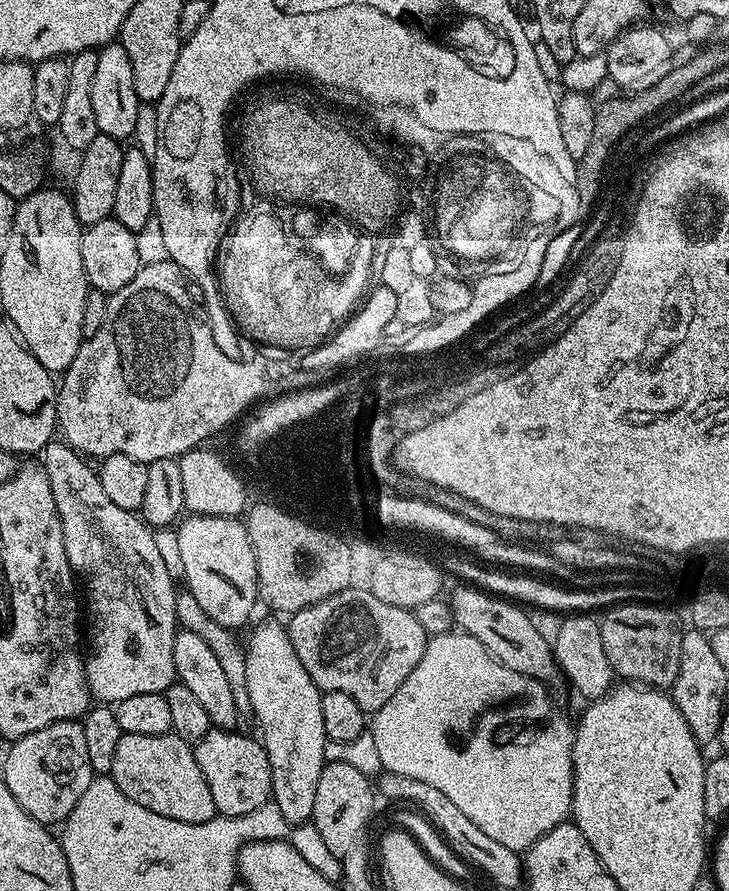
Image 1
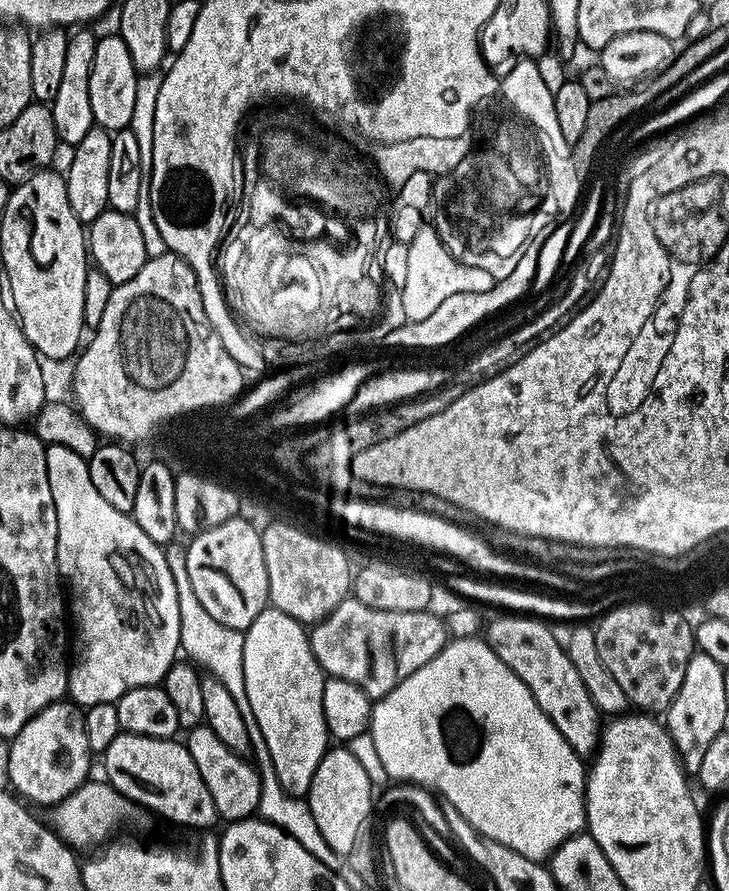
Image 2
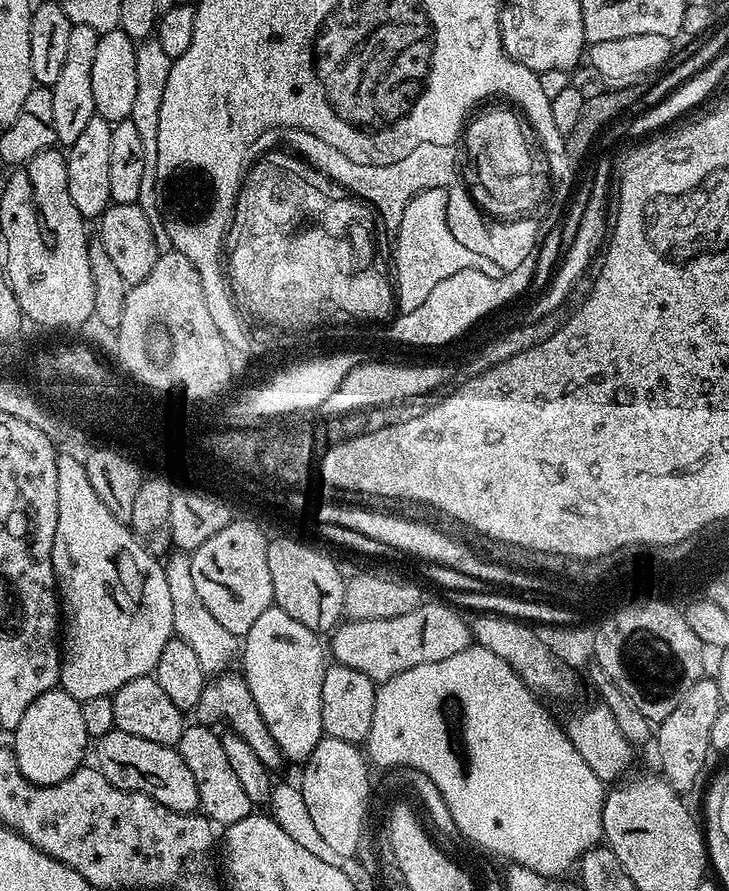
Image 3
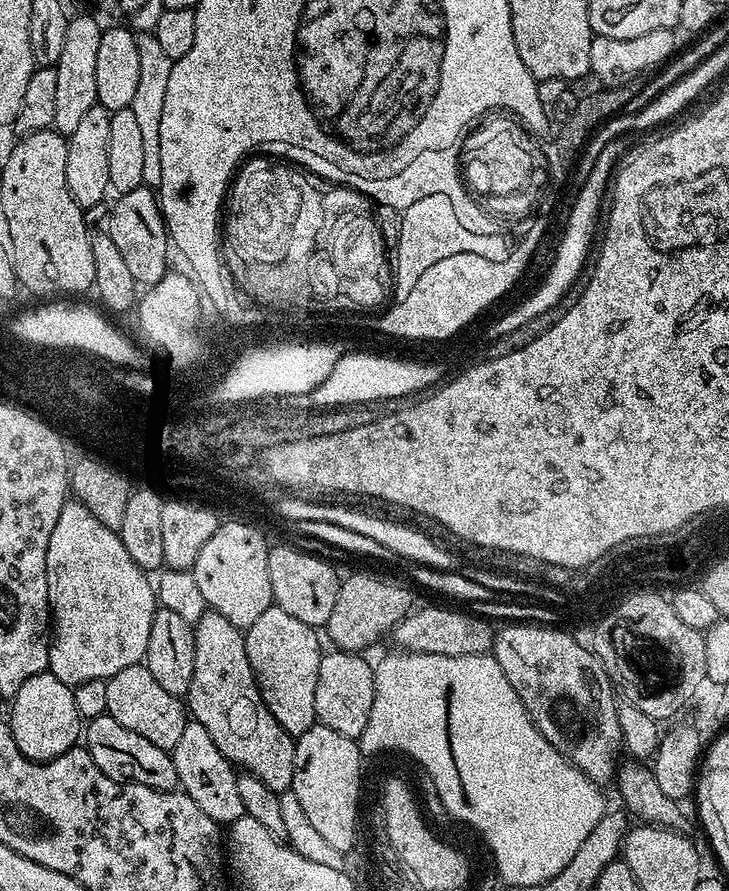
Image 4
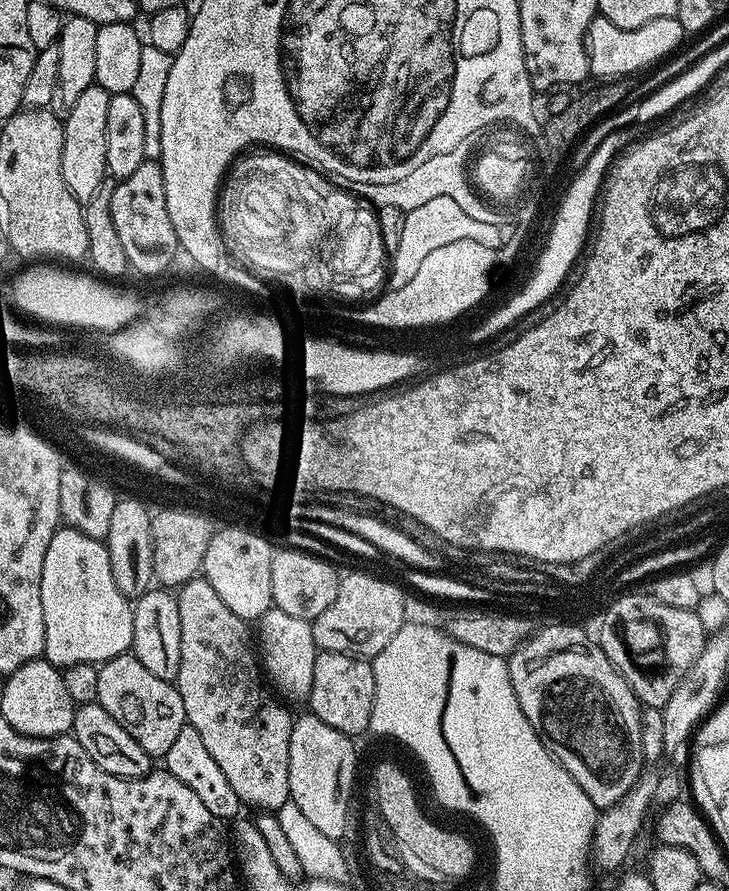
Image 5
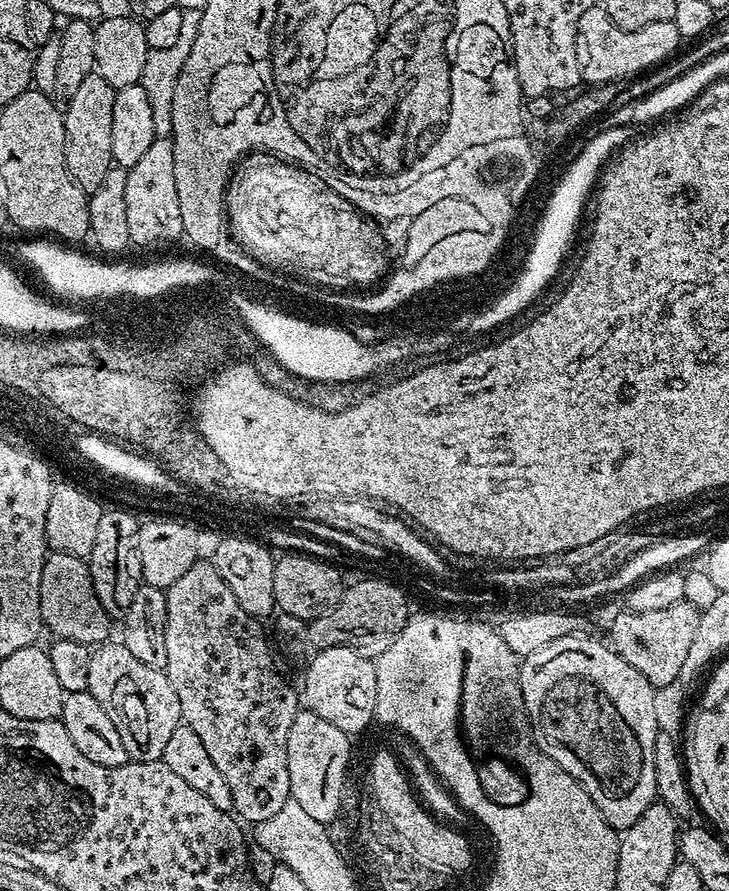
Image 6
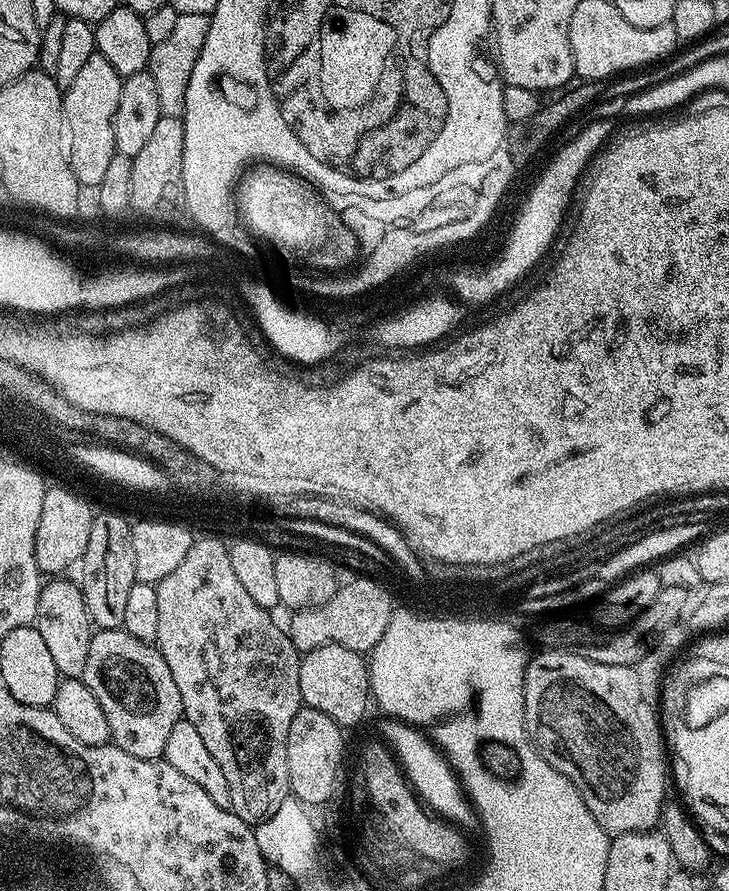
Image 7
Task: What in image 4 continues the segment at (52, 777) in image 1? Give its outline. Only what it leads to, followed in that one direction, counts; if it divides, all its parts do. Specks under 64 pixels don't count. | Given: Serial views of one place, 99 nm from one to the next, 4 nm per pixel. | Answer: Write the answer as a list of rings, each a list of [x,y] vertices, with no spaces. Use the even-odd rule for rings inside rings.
[[[39,672],[16,691],[11,697],[12,720],[10,727],[12,737],[28,760],[43,762],[53,760],[55,756],[77,747],[78,737],[82,732],[82,717],[74,706],[74,694],[69,685],[63,682],[52,672]]]

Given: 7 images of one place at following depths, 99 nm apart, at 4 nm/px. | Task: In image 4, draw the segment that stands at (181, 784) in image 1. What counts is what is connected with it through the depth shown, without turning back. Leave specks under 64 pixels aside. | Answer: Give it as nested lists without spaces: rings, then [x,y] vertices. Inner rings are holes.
[[[105,714],[87,721],[82,732],[82,744],[90,758],[94,758],[98,770],[111,780],[150,786],[163,792],[171,792],[178,785],[178,770],[174,770],[171,755],[165,749],[154,746],[154,742],[142,738],[142,734],[126,730],[126,726],[122,726],[122,722],[114,722],[112,716]]]

